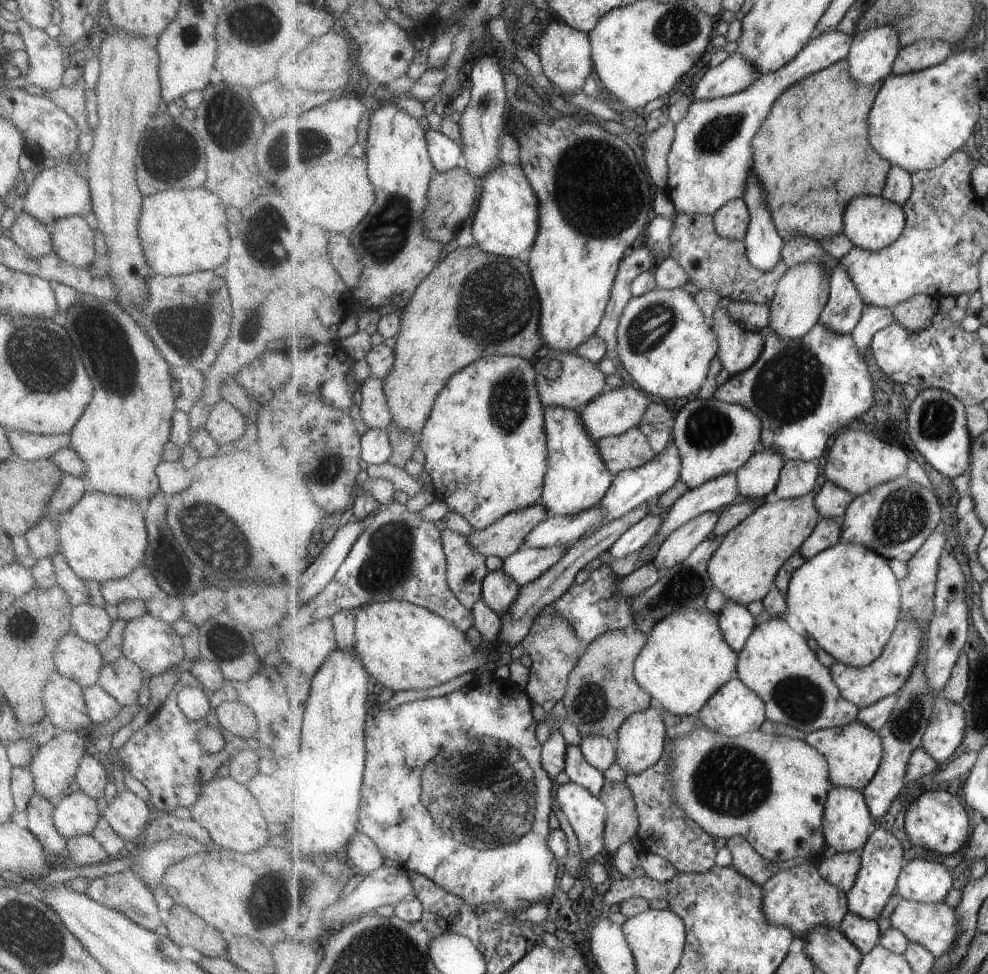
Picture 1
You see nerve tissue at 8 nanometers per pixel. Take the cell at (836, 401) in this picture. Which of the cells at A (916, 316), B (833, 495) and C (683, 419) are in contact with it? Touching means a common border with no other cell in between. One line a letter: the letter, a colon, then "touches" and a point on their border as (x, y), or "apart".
A: apart
B: apart
C: touches (744, 407)

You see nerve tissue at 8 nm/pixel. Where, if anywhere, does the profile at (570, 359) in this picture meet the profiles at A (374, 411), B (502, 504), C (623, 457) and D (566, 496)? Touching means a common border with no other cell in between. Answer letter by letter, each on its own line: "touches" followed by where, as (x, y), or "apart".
A: apart
B: touches (536, 385)
C: apart
D: touches (563, 407)

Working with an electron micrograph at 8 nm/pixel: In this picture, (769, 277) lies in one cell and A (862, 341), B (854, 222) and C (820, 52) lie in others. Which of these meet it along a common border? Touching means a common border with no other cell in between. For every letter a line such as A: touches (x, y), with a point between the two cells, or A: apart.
A: apart
B: apart
C: touches (679, 224)

